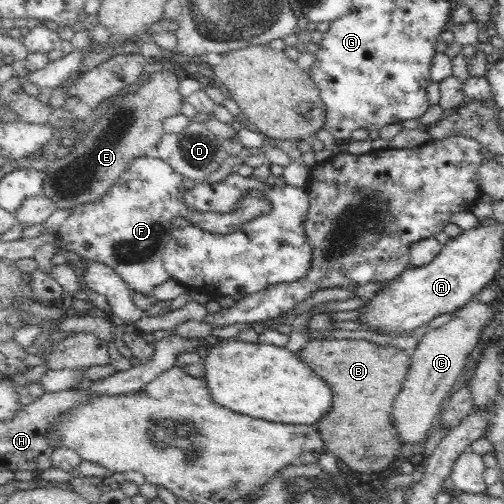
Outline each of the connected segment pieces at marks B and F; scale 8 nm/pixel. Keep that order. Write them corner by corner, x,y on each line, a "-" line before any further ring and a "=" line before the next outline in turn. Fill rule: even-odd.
363,338
309,340
298,355
334,390
332,410
316,426
325,448
346,462
349,471
380,473
385,470
400,456
398,450
402,442
393,424
392,404
407,380
411,356
391,344
376,344
=
141,156
128,164
128,168
104,196
74,207
71,215
60,225
56,236
62,249
80,254
87,263
106,264
120,275
131,291
148,296
152,295
155,287
170,280
162,258
170,239
168,222
174,216
183,215
183,218
206,232
228,235
241,230
254,217
267,215
271,211
270,201
254,189
246,190
228,212
195,210
186,204
184,195
182,175
176,173
171,165
158,157
-
85,242
90,244
90,248
84,248

